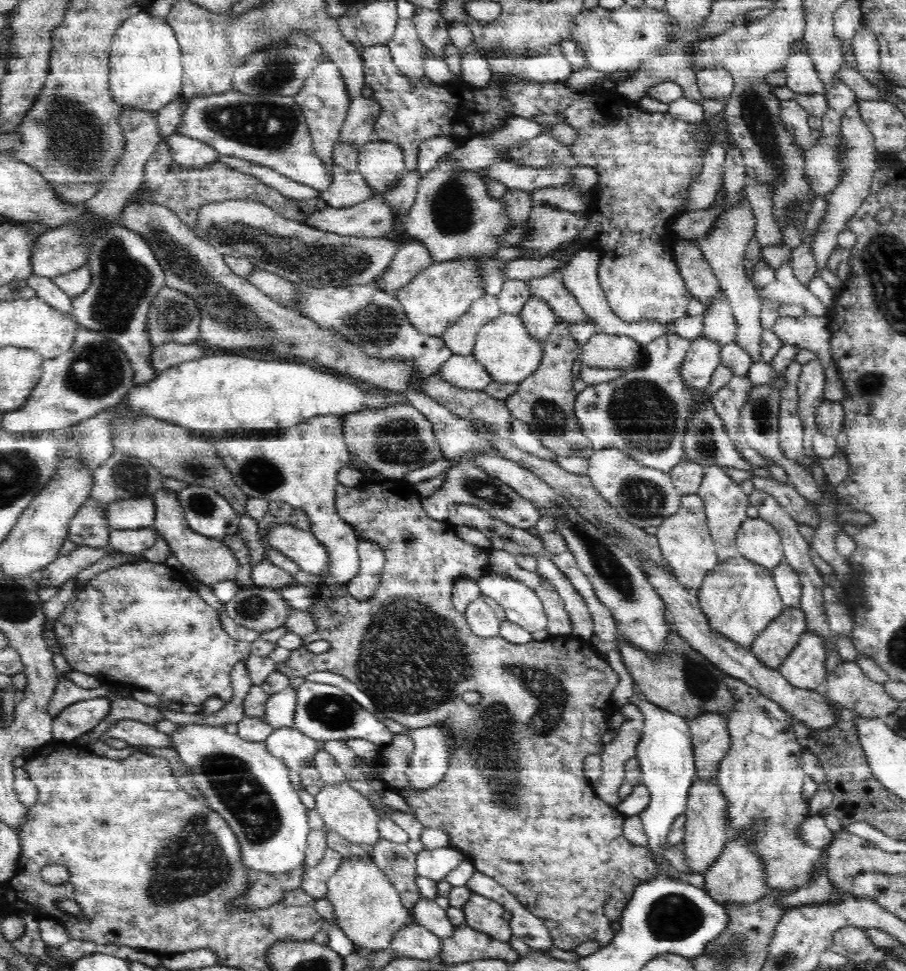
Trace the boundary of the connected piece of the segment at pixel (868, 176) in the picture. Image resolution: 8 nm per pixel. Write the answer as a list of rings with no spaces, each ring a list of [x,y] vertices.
[[[860,99],[846,109],[841,122],[841,133],[845,138],[846,148],[843,154],[843,179],[832,193],[825,197],[828,202],[828,209],[823,224],[819,227],[817,234],[812,238],[812,253],[816,258],[817,268],[822,272],[828,265],[830,256],[836,249],[840,248],[838,244],[838,235],[847,229],[847,223],[856,215],[856,212],[865,204],[870,195],[870,184],[878,166],[880,153],[875,147],[875,138],[868,125],[860,116]]]

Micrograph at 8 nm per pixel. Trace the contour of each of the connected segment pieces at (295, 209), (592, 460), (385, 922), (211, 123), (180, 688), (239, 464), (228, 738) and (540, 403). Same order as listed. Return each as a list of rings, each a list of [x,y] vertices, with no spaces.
[[[162,141],[152,152],[150,160],[145,164],[144,186],[148,192],[153,192],[153,201],[170,208],[186,225],[196,227],[199,211],[206,204],[223,202],[226,200],[254,201],[272,208],[278,215],[287,220],[294,220],[307,225],[311,215],[327,208],[322,197],[311,200],[290,200],[282,197],[275,188],[264,184],[255,176],[240,172],[224,163],[210,163],[206,166],[188,168],[178,164],[172,155],[167,142]]]
[[[616,448],[594,451],[589,458],[587,476],[600,496],[616,509],[620,517],[643,529],[646,526],[660,526],[664,519],[676,513],[681,505],[680,494],[675,490],[669,474],[642,466]]]
[[[345,858],[327,882],[327,899],[334,907],[336,923],[352,940],[356,950],[378,952],[389,944],[402,926],[410,920],[400,893],[373,859]]]
[[[234,89],[212,96],[197,96],[187,99],[187,107],[175,132],[209,144],[220,155],[239,156],[268,166],[319,192],[326,190],[333,180],[315,153],[306,117],[293,97],[274,92],[248,96]]]
[[[140,560],[139,562],[126,563],[108,570],[99,572],[88,582],[82,584],[80,590],[75,590],[68,600],[64,612],[60,614],[60,618],[54,624],[54,633],[58,637],[60,643],[60,650],[64,658],[73,670],[88,675],[94,675],[103,683],[124,683],[131,689],[137,688],[145,690],[160,696],[166,701],[176,701],[178,703],[192,704],[197,708],[202,706],[209,698],[216,698],[224,701],[228,705],[234,696],[233,689],[231,688],[231,680],[229,678],[232,667],[240,662],[242,659],[250,657],[252,643],[234,640],[222,627],[220,623],[220,616],[217,611],[212,608],[202,597],[196,589],[192,590],[192,586],[186,586],[180,580],[174,580],[174,570],[165,563],[154,563],[147,560]]]
[[[346,414],[340,416],[314,416],[306,422],[290,428],[276,428],[276,430],[263,430],[261,437],[227,438],[220,436],[219,441],[214,441],[216,453],[232,474],[235,484],[249,497],[260,498],[269,502],[281,500],[294,508],[303,510],[310,519],[310,530],[314,536],[330,553],[330,566],[322,576],[323,583],[335,589],[345,586],[358,574],[360,568],[359,552],[357,549],[358,537],[354,529],[340,518],[335,507],[337,487],[340,485],[337,476],[344,466],[350,466],[350,456],[344,442],[342,421]]]
[[[208,724],[180,725],[173,733],[169,735],[173,749],[189,768],[208,806],[228,824],[238,839],[243,866],[256,874],[284,874],[296,868],[304,870],[307,836],[311,829],[306,815],[308,809],[290,783],[288,767],[282,759],[268,752],[266,742],[247,742],[237,734],[229,734],[224,727]]]
[[[558,318],[554,330],[544,342],[544,356],[538,370],[522,380],[515,392],[504,400],[510,412],[530,427],[533,436],[558,456],[578,456],[578,450],[582,450],[580,445],[588,450],[590,444],[586,438],[580,440],[582,434],[578,436],[578,432],[582,432],[582,429],[574,413],[577,393],[572,383],[572,364],[578,359],[583,346],[571,336],[575,330],[574,325],[565,318]]]

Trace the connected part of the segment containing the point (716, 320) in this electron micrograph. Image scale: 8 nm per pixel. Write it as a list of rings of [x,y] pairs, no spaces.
[[[715,296],[715,300],[704,311],[702,336],[724,346],[734,342],[737,336],[737,322],[732,313],[731,302],[727,298]]]

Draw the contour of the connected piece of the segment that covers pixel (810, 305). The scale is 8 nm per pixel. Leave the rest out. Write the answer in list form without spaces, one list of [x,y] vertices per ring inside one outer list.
[[[784,263],[776,270],[776,280],[759,290],[762,304],[760,322],[764,330],[773,329],[775,322],[781,317],[780,309],[776,309],[778,304],[802,305],[810,315],[826,314],[828,307],[796,279],[791,263]]]

